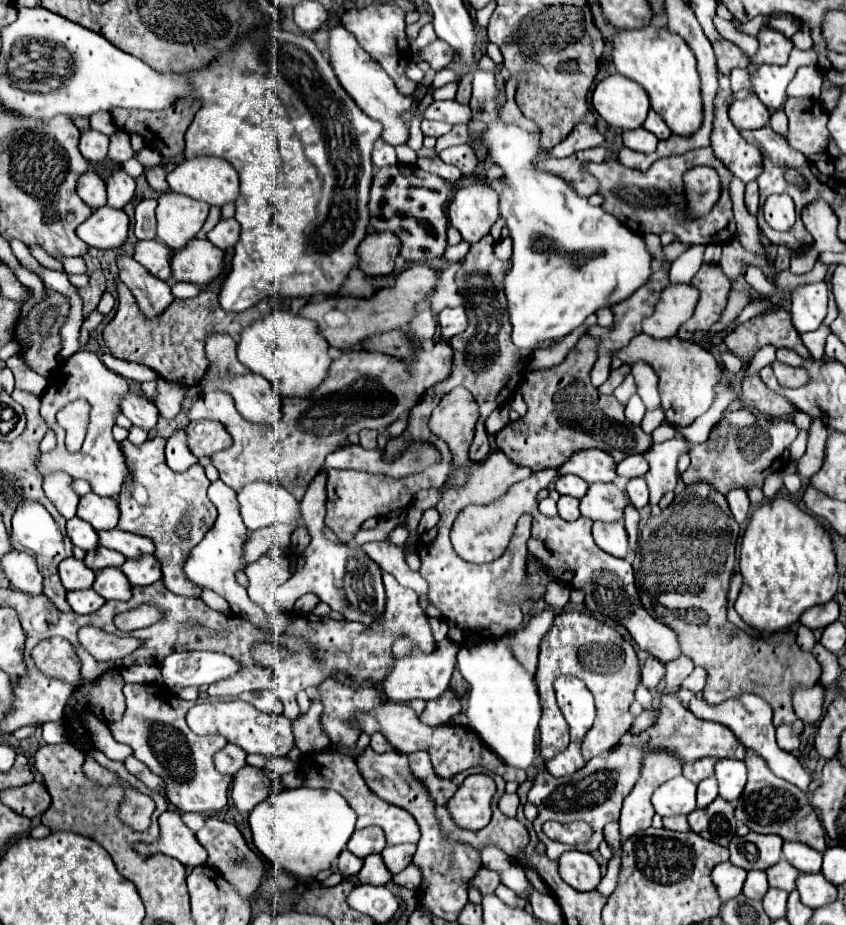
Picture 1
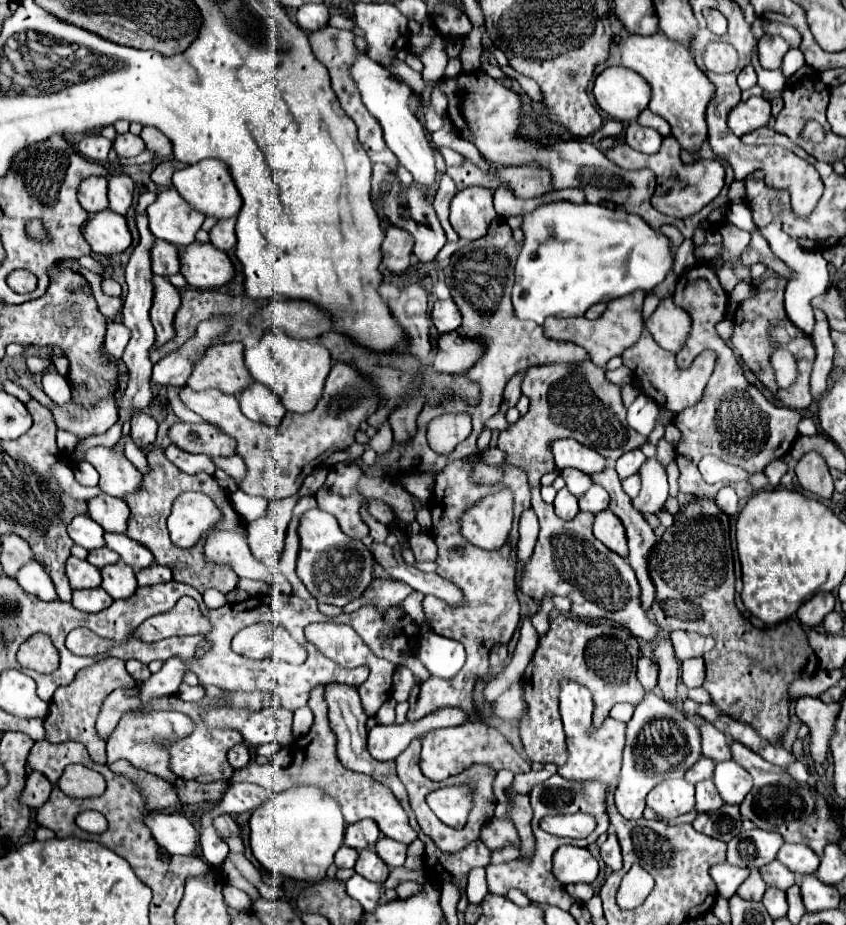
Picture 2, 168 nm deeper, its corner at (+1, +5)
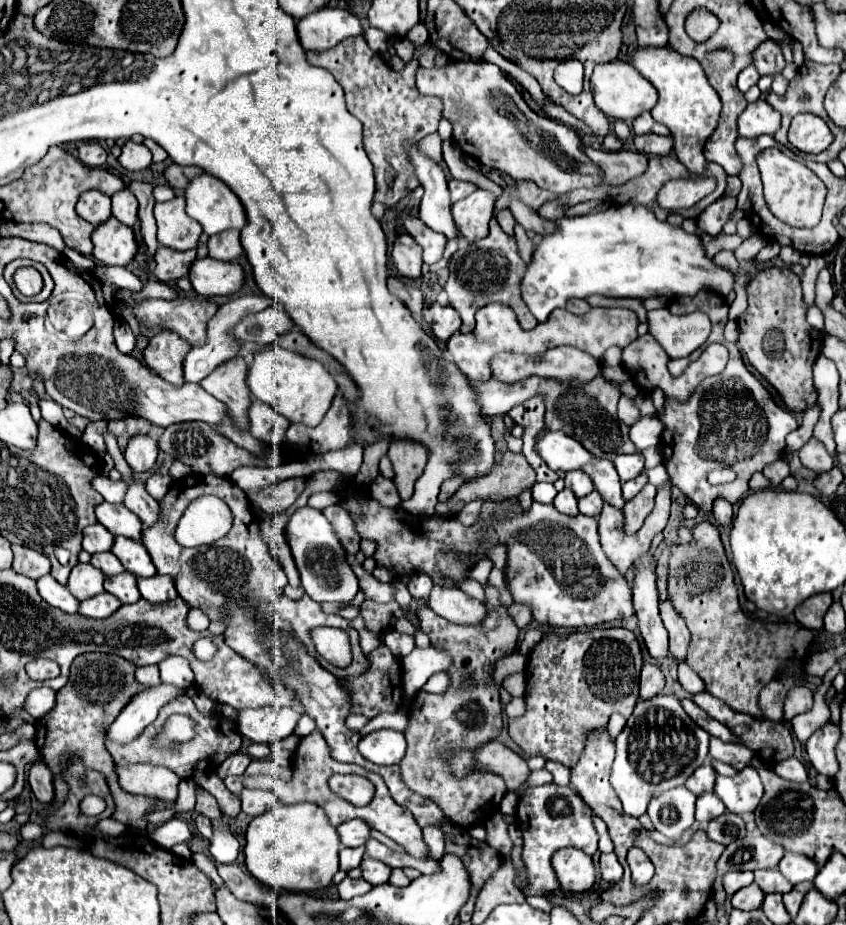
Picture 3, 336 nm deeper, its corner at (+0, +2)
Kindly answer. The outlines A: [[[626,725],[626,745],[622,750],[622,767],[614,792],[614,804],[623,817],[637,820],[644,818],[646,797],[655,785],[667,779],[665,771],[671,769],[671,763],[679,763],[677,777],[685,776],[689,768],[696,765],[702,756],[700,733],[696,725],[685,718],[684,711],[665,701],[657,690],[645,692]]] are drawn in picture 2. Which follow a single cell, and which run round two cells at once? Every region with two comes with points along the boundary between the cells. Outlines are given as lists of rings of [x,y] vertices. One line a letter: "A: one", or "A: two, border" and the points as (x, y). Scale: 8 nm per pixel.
A: one

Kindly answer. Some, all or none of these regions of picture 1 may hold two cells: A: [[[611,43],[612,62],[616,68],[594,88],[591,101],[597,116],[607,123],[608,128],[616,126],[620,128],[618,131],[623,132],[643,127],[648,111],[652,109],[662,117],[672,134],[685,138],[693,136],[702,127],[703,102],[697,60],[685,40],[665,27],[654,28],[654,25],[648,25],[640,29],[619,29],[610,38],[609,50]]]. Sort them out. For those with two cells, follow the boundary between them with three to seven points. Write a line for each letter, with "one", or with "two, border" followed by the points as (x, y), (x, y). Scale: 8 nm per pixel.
A: two, border (614, 72), (616, 71), (633, 79), (647, 94), (651, 108)

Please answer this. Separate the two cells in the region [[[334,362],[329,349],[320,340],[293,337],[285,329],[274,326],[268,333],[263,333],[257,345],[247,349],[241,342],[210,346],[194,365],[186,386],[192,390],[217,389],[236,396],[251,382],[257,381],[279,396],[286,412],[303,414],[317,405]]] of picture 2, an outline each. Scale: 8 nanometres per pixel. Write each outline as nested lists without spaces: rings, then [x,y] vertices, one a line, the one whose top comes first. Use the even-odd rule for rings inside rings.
[[[274,326],[268,333],[263,333],[257,345],[245,349],[243,355],[246,369],[254,381],[278,395],[286,412],[300,414],[315,408],[335,362],[329,349],[326,349],[320,340],[293,337],[278,326]]]
[[[241,342],[210,346],[193,367],[186,386],[192,390],[217,389],[226,395],[242,393],[254,379],[244,362]]]

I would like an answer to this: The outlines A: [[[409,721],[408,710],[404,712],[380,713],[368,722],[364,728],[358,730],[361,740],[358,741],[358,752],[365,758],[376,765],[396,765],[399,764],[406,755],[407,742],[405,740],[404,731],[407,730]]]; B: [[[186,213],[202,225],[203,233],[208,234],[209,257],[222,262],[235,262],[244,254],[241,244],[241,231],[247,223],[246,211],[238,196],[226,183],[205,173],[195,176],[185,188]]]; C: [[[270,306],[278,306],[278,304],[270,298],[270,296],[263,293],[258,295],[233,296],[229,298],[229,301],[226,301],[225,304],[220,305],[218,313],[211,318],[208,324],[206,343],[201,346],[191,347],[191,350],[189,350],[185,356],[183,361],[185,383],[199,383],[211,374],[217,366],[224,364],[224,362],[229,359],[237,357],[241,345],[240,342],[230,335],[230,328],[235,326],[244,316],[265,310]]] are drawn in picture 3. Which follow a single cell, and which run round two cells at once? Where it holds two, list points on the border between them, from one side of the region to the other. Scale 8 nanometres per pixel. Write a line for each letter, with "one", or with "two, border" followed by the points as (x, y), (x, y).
A: two, border (402, 733), (394, 728), (382, 727), (370, 730), (361, 736)
B: two, border (241, 230), (235, 228), (224, 229), (209, 237)
C: one

